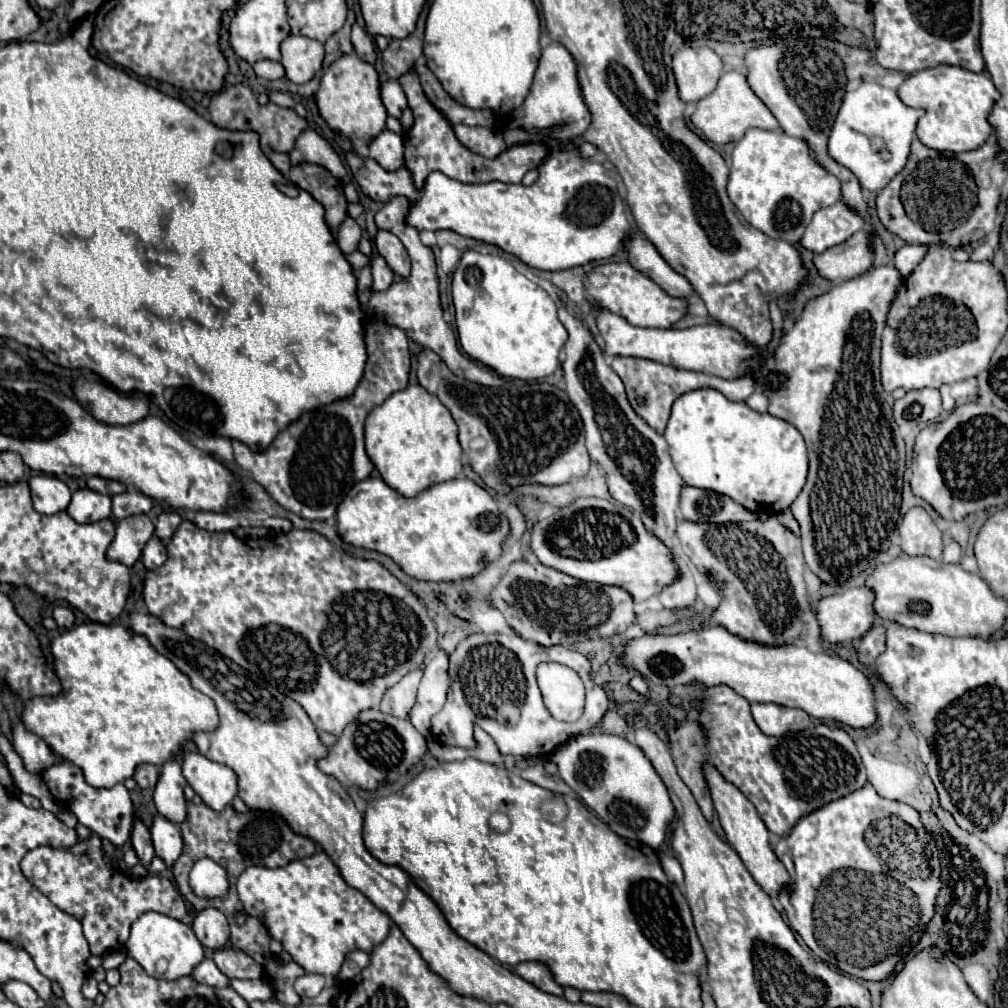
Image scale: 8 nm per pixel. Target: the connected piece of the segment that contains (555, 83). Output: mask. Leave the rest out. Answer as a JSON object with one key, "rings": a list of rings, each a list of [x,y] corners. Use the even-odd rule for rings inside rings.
{"rings":[[[553,41],[551,45],[547,45],[543,49],[531,93],[525,99],[523,107],[519,107],[513,113],[513,117],[515,117],[515,121],[511,119],[509,127],[525,127],[529,131],[543,131],[557,139],[577,137],[577,135],[585,133],[585,129],[589,127],[591,113],[581,95],[581,85],[577,79],[577,63],[575,63],[573,55],[561,43]]]}

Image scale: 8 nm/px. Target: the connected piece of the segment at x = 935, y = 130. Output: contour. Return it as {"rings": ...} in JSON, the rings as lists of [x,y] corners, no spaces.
{"rings":[[[939,65],[913,73],[901,83],[897,93],[905,105],[927,111],[917,123],[917,137],[923,145],[935,151],[973,151],[975,147],[981,147],[993,133],[987,117],[995,101],[999,99],[999,91],[993,81],[983,73],[973,73],[951,65]]]}

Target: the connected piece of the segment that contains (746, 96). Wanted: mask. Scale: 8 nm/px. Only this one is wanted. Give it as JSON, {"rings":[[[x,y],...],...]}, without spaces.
{"rings":[[[729,71],[723,73],[715,91],[695,103],[695,111],[691,113],[691,123],[711,141],[717,145],[727,145],[727,143],[737,143],[749,127],[759,127],[759,129],[769,129],[775,131],[779,129],[777,119],[773,113],[763,105],[763,101],[751,91],[747,85],[747,79],[743,73]]]}

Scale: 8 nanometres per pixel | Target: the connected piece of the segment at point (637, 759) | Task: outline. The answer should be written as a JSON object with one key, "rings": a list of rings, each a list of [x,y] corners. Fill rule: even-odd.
{"rings":[[[585,733],[561,743],[551,761],[557,763],[561,779],[597,813],[617,835],[637,839],[657,849],[675,817],[669,791],[647,755],[629,739],[613,733]]]}

